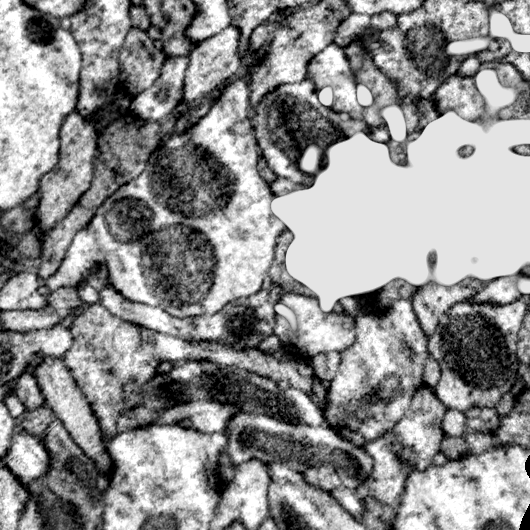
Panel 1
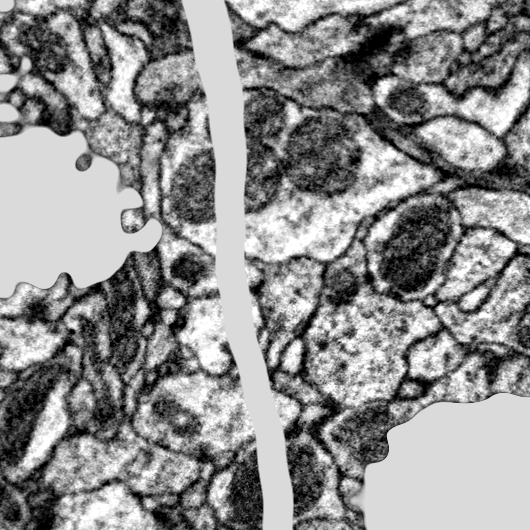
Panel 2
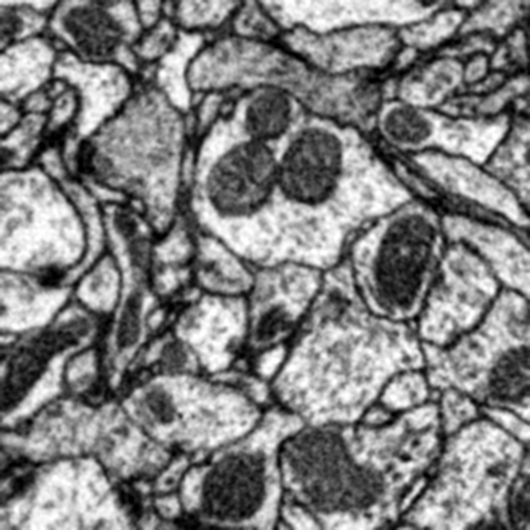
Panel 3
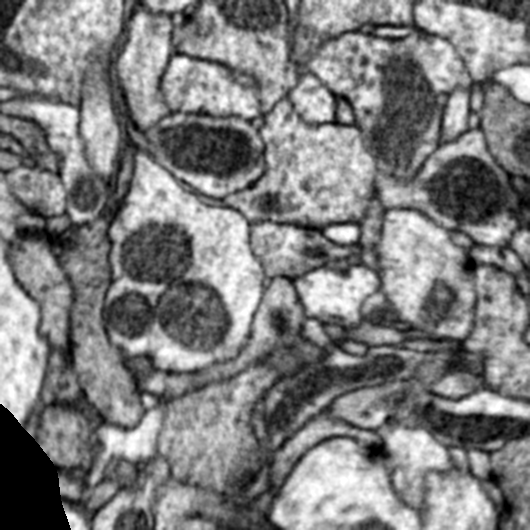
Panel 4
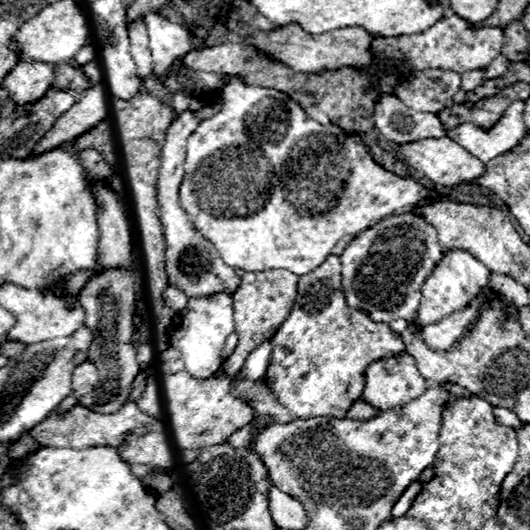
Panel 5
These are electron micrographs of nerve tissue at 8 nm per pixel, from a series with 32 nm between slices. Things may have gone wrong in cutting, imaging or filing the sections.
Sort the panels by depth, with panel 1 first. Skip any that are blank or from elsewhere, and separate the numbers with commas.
1, 5, 2, 4, 3

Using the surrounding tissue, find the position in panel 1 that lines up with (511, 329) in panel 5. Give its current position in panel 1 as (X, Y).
(387, 36)

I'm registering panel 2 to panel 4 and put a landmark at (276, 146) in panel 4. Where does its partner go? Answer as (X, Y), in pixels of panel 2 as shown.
(399, 312)

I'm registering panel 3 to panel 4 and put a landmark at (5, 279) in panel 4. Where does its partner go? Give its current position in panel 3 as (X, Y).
(358, 16)

